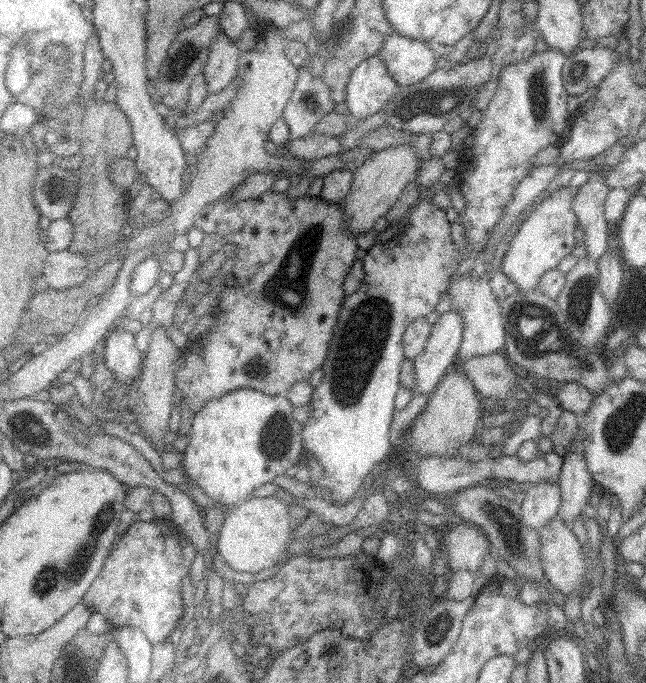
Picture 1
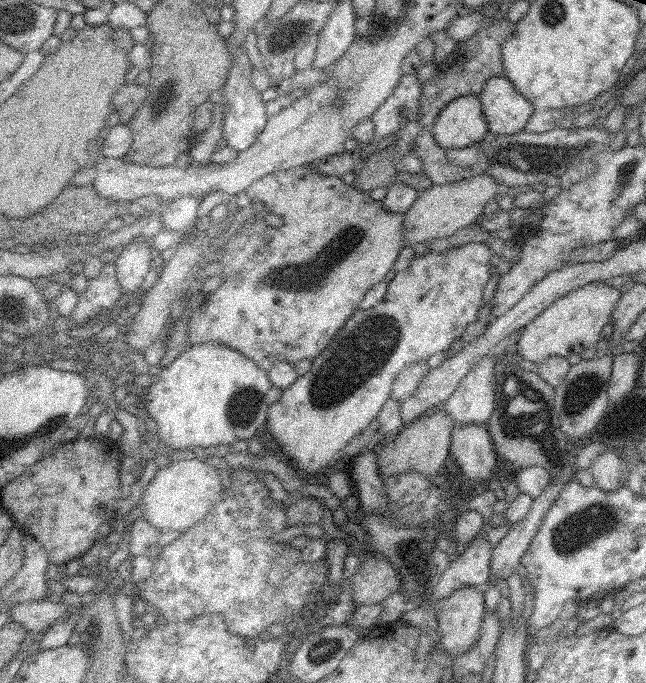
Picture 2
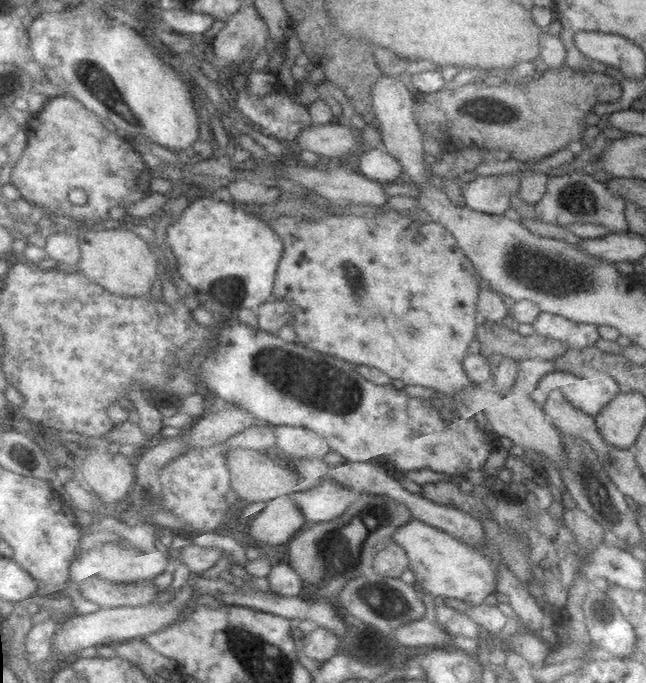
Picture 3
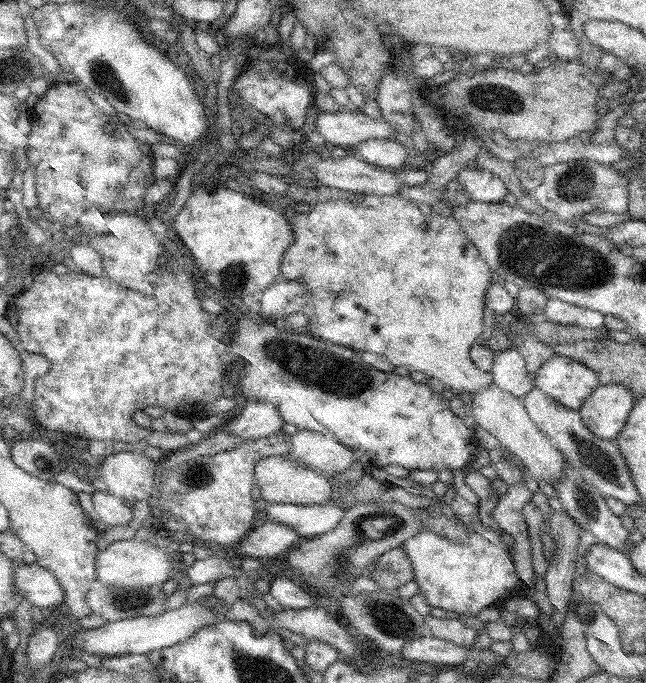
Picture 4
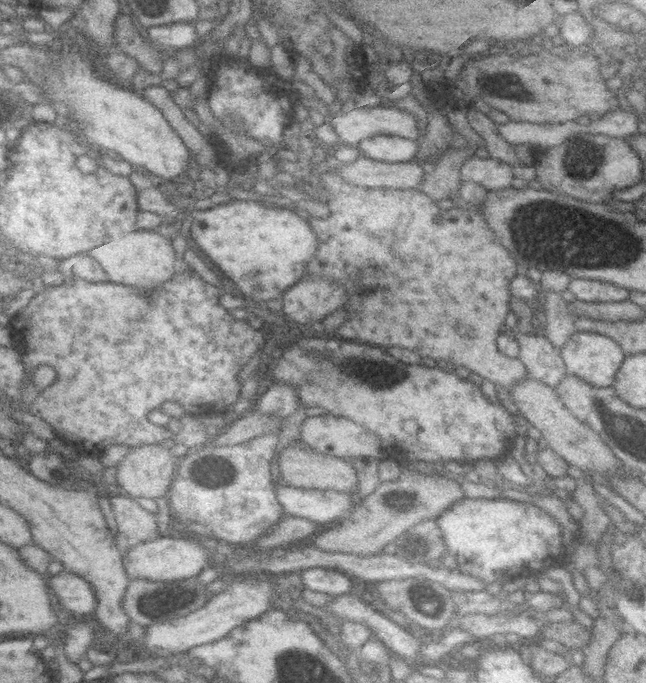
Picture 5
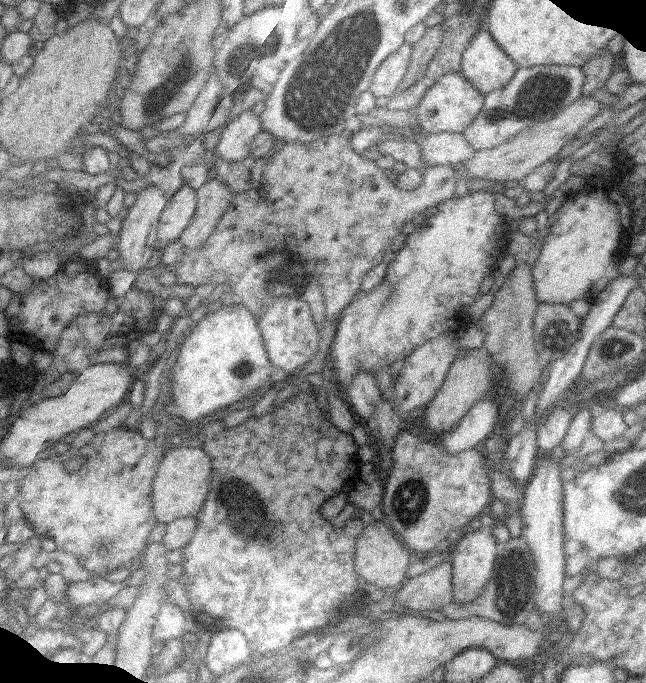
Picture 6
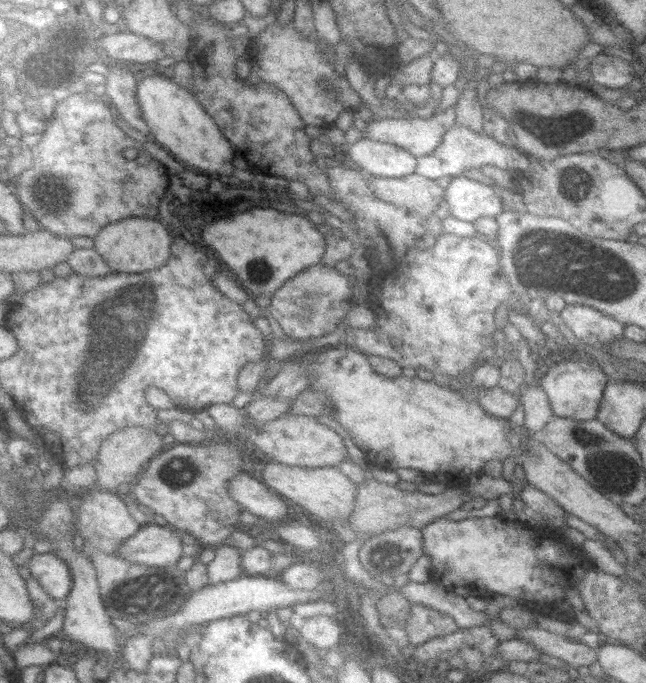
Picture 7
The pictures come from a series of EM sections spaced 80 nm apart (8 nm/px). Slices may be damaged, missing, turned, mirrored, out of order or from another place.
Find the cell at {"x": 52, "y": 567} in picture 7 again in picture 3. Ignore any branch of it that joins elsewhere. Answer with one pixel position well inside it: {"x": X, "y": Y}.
{"x": 4, "y": 578}

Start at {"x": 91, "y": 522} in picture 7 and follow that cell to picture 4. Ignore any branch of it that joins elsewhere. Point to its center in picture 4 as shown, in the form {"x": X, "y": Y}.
{"x": 111, "y": 510}

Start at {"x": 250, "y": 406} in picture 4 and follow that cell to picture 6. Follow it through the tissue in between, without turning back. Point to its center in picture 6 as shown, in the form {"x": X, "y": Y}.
{"x": 364, "y": 394}

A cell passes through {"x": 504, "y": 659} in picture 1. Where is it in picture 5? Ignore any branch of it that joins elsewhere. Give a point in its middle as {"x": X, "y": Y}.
{"x": 11, "y": 528}

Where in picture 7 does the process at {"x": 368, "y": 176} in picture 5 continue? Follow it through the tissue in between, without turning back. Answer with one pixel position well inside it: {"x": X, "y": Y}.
{"x": 424, "y": 196}

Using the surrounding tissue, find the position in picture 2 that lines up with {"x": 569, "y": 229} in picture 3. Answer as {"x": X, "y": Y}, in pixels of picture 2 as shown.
{"x": 305, "y": 60}

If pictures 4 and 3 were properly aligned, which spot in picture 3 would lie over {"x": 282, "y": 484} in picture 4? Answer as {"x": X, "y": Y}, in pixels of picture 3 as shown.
{"x": 262, "y": 479}

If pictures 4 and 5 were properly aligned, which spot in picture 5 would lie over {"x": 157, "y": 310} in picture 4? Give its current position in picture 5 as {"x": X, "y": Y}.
{"x": 159, "y": 309}

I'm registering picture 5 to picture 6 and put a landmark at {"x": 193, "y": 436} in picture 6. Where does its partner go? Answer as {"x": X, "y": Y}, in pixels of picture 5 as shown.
{"x": 186, "y": 248}

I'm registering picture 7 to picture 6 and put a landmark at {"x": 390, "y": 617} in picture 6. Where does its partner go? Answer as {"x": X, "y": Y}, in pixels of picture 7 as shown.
{"x": 67, "y": 486}

